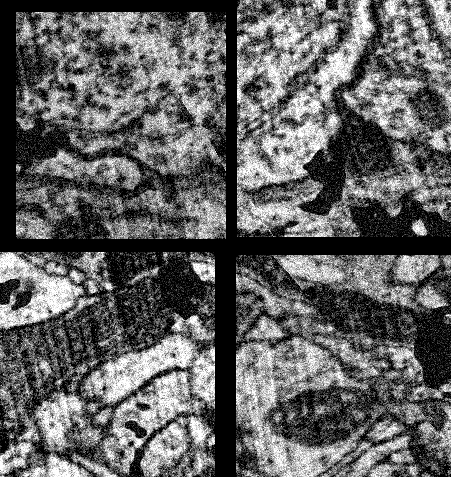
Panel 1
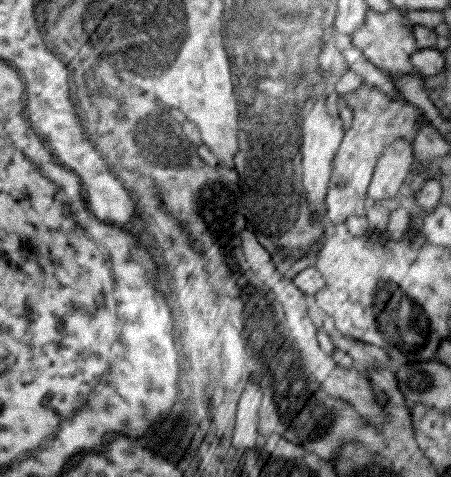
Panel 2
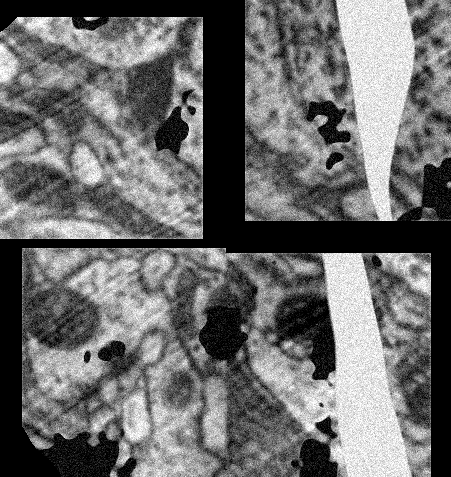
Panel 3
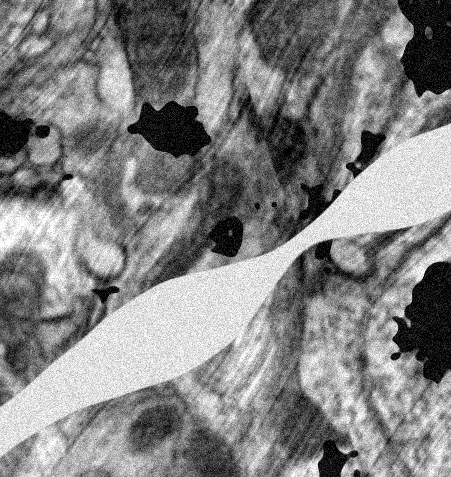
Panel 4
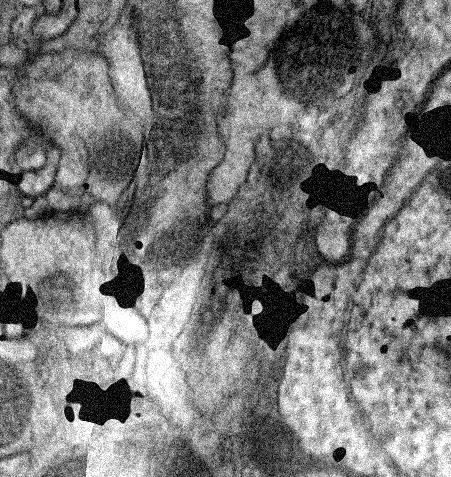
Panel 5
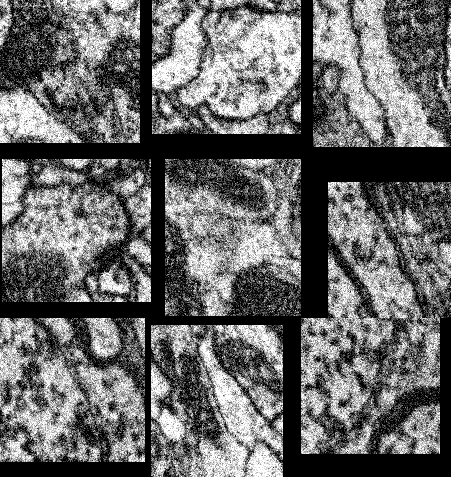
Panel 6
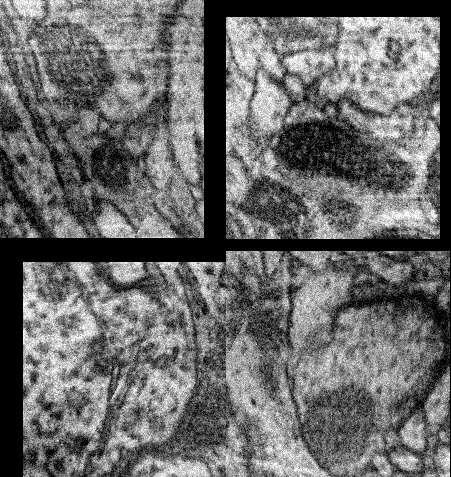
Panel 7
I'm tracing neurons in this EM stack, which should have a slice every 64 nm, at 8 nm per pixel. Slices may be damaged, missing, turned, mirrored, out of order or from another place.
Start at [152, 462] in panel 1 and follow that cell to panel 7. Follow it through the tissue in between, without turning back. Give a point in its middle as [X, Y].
[381, 463]

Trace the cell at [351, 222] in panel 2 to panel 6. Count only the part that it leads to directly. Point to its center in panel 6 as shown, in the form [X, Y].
[182, 66]

